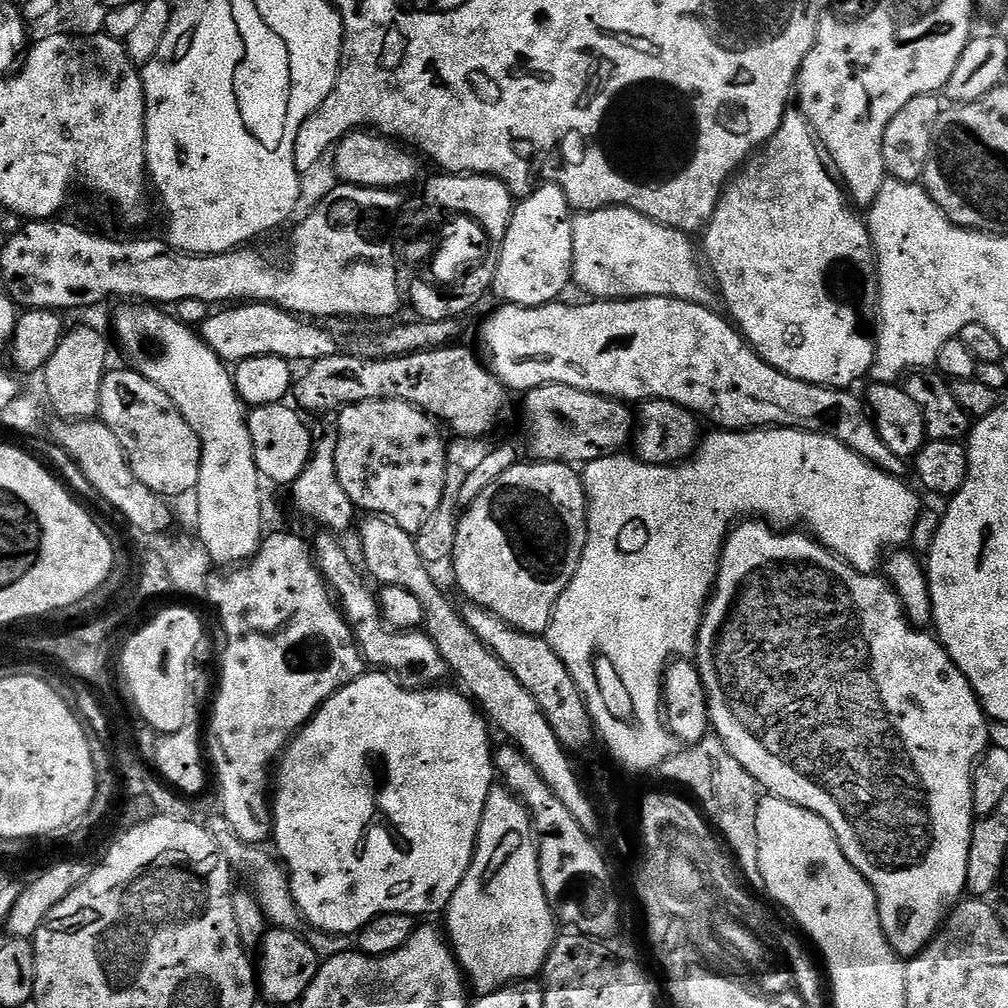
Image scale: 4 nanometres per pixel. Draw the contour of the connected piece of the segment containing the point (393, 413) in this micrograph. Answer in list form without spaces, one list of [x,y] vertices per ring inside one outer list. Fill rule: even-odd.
[[[371,400],[350,404],[339,409],[336,418],[334,439],[338,482],[342,482],[342,490],[350,494],[350,502],[361,513],[383,517],[411,534],[423,531],[442,502],[444,484],[447,482],[450,455],[444,445],[445,433],[441,425],[422,409],[401,400]]]

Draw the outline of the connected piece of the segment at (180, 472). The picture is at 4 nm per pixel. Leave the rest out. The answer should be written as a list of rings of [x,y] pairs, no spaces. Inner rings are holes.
[[[123,366],[115,372],[104,373],[102,390],[100,391],[100,415],[110,430],[114,430],[114,438],[122,442],[122,450],[128,456],[132,472],[150,490],[154,490],[162,498],[184,496],[193,491],[200,477],[200,440],[194,434],[190,422],[174,406],[172,399],[154,382],[150,382],[142,374],[133,372],[131,367]]]

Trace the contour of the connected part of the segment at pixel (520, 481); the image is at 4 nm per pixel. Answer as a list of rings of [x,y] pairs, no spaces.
[[[519,462],[512,468],[506,470],[500,478],[483,490],[482,494],[468,507],[463,509],[457,526],[457,536],[454,542],[454,550],[450,559],[450,567],[456,571],[456,584],[464,591],[465,601],[477,604],[479,608],[485,608],[492,612],[502,622],[506,622],[511,628],[519,632],[530,632],[533,634],[544,634],[548,631],[548,623],[552,621],[552,611],[558,602],[558,598],[566,590],[570,578],[578,570],[578,562],[582,562],[582,554],[588,537],[588,495],[584,493],[584,481],[581,473],[571,464],[545,464],[543,462]]]

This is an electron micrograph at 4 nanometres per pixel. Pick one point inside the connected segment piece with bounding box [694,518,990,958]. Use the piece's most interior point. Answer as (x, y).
(816, 682)

